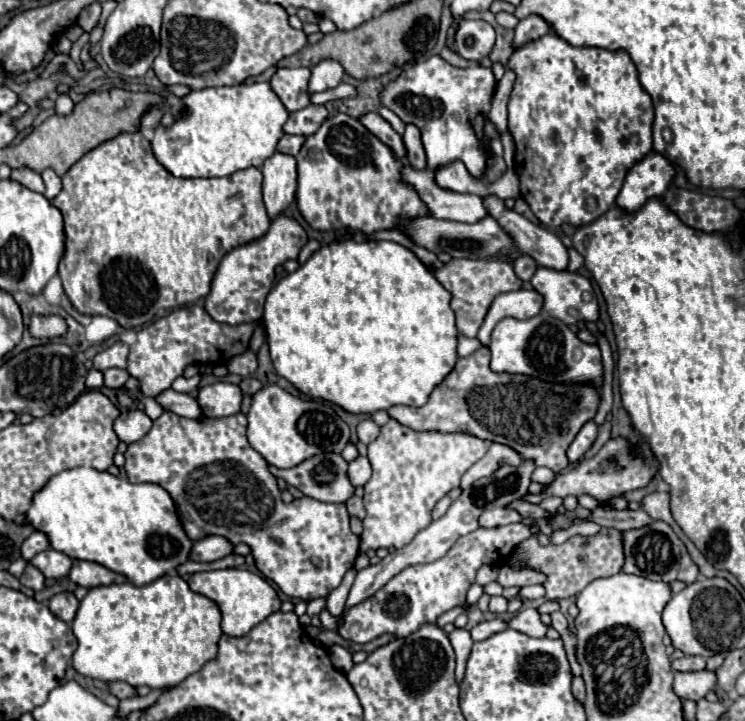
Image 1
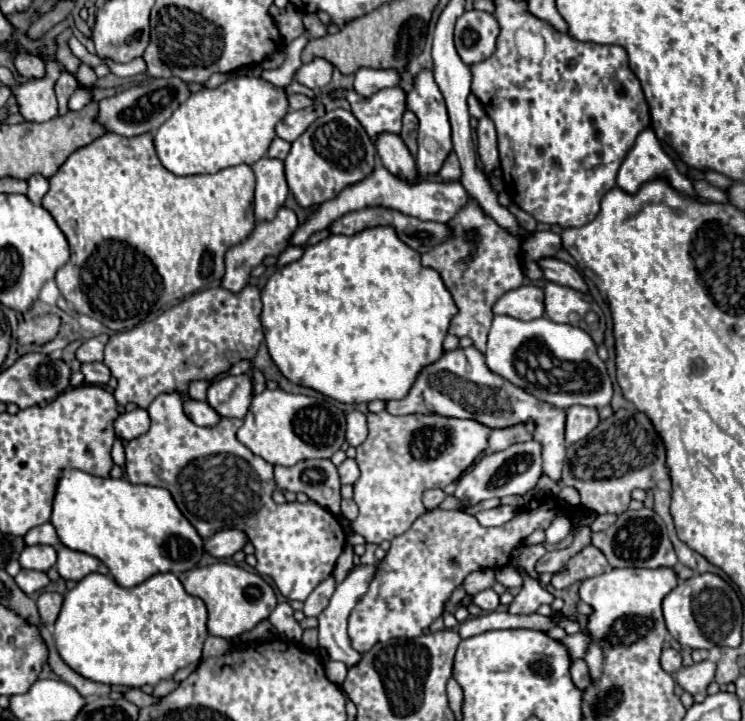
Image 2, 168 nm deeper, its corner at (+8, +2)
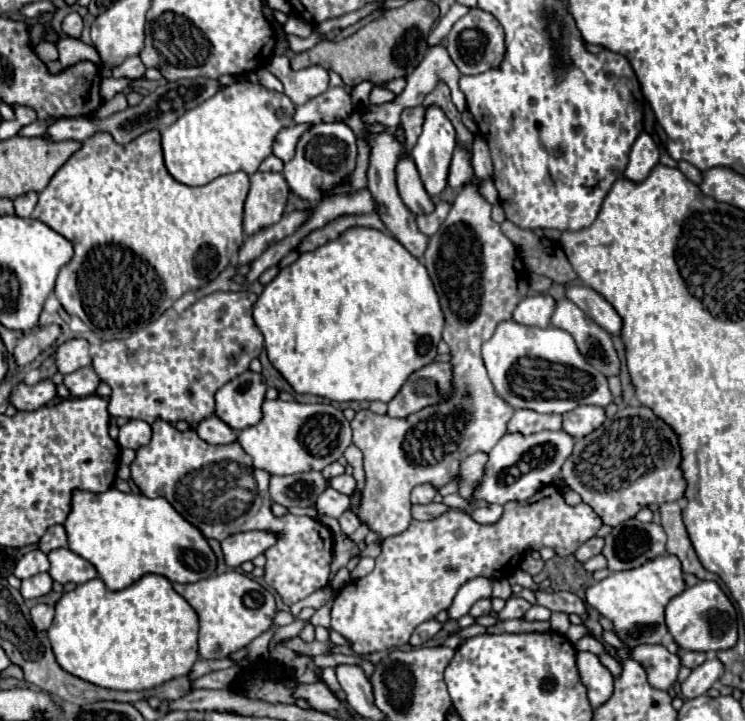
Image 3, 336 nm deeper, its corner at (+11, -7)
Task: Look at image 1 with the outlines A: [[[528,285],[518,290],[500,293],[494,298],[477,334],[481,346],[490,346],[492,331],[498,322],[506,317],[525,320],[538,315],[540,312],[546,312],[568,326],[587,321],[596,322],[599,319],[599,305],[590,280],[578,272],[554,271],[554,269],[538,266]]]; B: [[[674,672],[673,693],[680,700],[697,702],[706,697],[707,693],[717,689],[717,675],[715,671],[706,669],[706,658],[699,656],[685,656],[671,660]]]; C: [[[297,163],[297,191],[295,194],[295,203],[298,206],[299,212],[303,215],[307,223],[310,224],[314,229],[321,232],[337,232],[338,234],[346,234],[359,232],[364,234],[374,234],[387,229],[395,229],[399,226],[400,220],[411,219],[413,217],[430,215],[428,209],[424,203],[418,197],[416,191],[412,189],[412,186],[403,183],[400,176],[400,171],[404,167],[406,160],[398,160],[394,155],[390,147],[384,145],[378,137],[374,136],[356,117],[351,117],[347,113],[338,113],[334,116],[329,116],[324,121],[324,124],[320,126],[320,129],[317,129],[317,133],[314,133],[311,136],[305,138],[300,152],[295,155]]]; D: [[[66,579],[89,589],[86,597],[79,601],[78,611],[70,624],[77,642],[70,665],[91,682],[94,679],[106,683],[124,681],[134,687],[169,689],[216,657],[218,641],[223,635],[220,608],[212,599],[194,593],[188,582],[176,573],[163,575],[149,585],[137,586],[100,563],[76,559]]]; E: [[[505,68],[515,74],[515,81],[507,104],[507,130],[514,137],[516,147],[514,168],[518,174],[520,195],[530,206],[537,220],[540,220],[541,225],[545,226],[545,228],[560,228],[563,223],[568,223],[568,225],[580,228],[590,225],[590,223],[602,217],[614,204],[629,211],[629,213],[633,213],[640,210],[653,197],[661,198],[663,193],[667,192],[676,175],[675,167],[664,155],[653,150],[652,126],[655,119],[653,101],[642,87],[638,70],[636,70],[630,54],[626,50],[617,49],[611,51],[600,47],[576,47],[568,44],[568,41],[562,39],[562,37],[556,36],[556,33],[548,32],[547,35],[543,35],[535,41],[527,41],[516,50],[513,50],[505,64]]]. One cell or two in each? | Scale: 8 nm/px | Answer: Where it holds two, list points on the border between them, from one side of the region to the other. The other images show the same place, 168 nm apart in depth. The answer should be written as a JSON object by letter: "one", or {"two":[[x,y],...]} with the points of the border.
{"A":{"two":[[529,286],[542,296],[543,311]]},"B":{"two":[[705,668],[689,671],[674,672]]},"C":"one","D":{"two":[[126,582],[98,584],[89,589]]},"E":{"two":[[652,150],[627,171],[622,186],[615,197],[615,203]]}}

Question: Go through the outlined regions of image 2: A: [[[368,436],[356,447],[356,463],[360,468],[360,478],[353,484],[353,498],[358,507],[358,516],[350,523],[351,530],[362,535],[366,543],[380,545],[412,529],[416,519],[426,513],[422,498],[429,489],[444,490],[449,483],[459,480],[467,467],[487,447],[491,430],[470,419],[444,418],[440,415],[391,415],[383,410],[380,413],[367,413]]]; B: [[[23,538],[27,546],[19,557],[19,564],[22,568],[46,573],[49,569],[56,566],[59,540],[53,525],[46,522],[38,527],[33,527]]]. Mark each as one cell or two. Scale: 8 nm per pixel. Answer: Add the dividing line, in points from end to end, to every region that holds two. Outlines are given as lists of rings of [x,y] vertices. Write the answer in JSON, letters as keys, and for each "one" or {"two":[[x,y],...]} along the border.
{"A":"one","B":{"two":[[26,546],[43,543],[52,544],[56,547]]}}

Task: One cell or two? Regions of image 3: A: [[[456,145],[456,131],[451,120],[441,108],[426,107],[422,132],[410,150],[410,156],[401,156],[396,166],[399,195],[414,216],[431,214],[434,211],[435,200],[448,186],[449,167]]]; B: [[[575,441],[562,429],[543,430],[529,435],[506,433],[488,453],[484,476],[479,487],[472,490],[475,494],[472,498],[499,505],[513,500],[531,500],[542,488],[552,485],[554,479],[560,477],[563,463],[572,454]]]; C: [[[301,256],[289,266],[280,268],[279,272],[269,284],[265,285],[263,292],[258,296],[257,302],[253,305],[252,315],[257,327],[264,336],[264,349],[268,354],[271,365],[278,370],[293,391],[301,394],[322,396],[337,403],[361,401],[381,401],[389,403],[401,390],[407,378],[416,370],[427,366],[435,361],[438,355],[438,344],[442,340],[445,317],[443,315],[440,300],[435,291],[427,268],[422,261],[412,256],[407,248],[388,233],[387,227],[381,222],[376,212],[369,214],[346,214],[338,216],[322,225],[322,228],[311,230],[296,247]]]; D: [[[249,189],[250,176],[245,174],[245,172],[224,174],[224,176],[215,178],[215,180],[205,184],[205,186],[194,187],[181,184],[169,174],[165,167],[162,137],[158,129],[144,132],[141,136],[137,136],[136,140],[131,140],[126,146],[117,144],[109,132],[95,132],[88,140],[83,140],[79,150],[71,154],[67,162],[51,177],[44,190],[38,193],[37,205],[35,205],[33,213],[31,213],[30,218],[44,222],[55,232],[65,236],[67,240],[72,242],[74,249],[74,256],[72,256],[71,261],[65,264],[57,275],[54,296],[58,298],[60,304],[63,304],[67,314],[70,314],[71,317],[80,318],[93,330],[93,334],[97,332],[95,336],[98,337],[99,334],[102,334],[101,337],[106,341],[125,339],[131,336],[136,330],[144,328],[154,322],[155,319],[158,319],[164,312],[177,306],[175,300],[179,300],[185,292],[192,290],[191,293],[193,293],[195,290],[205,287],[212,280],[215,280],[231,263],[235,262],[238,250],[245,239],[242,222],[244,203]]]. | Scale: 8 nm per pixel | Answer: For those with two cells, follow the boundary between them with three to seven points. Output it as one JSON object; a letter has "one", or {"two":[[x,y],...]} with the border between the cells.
{"A":{"two":[[410,156],[415,164],[420,182],[425,191],[434,200]]},"B":"one","C":{"two":[[387,232],[376,227],[354,225],[347,227],[333,239],[301,253]]},"D":"one"}

